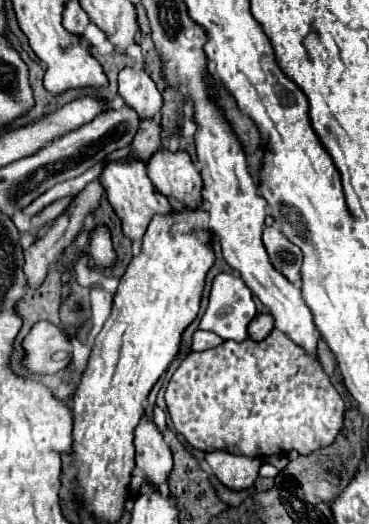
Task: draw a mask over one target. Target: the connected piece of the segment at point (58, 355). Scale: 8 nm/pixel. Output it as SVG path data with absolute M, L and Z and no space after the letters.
M39 321L23 339L23 367L37 375L57 373L69 365L69 349L71 343L59 327L47 321Z

